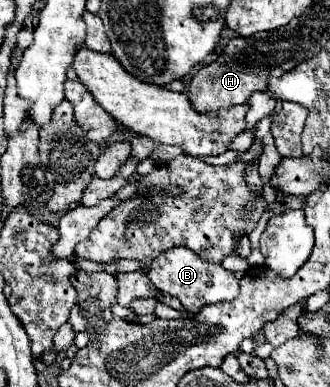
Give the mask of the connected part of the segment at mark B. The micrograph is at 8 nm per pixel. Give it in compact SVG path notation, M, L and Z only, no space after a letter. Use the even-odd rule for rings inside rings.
M173 247L173 249L161 253L161 257L157 257L149 265L147 277L161 293L169 293L169 295L177 297L181 301L181 305L185 307L185 311L189 311L193 315L199 313L201 307L205 307L205 305L233 301L239 293L239 281L235 279L235 275L231 271L227 271L221 263L203 261L195 251L191 251L187 247Z

